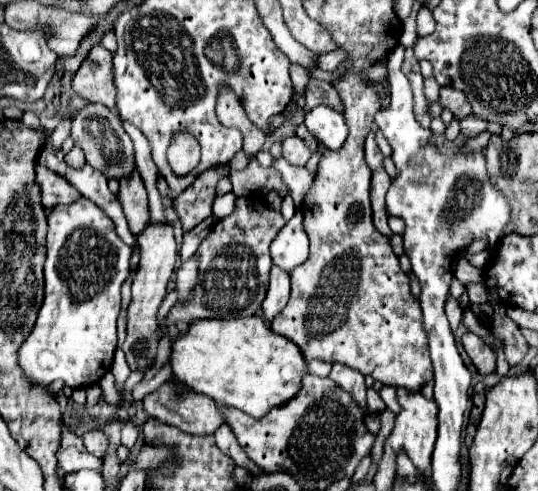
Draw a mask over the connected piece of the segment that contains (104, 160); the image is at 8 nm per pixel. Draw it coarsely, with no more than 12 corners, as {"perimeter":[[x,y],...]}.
{"perimeter":[[101,103],[71,115],[71,139],[109,179],[135,169],[121,117]]}

